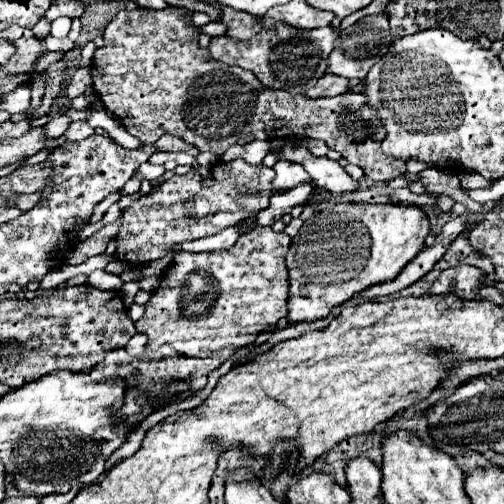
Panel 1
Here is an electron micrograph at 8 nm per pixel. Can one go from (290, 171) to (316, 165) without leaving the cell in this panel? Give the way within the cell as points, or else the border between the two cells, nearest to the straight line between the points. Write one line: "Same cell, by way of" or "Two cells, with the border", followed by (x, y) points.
Two cells, with the border (279, 159), (302, 164), (303, 168), (313, 179), (313, 184)

